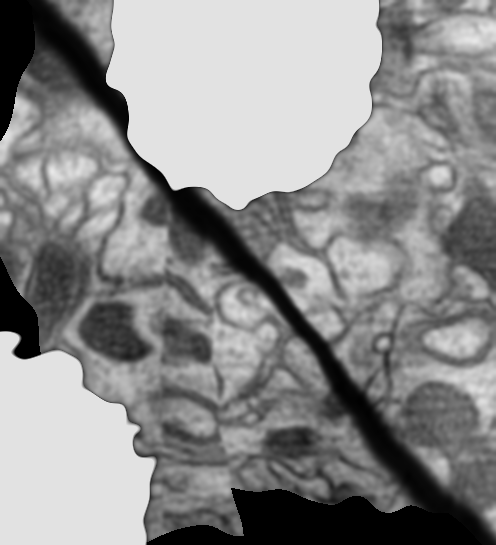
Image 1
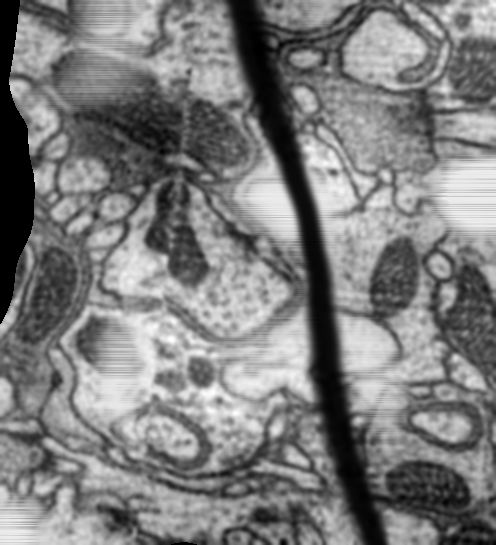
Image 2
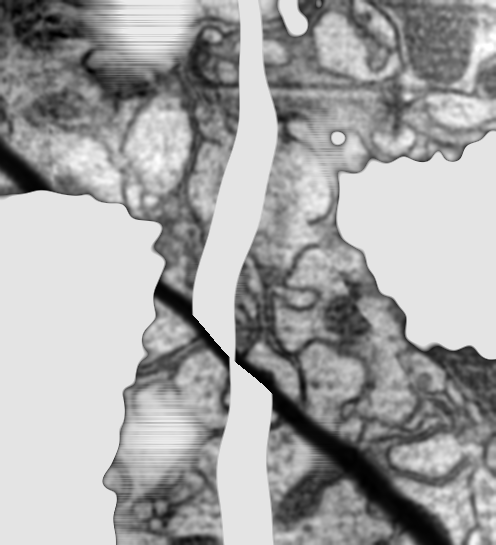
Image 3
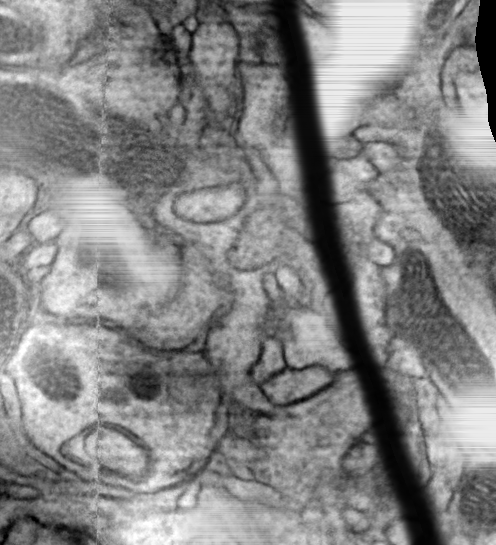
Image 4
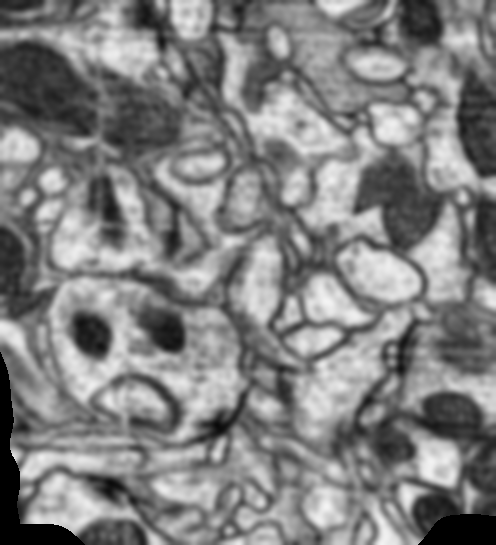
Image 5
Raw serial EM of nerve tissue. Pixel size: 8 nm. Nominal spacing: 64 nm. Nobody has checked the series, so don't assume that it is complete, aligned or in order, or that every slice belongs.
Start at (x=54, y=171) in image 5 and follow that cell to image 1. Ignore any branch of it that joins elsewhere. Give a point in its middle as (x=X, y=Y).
(x=103, y=194)

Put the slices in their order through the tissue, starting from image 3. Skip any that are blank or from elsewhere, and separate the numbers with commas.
3, 1, 2, 4, 5

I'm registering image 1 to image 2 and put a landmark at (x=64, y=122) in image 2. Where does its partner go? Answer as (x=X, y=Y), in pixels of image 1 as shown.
(x=46, y=110)

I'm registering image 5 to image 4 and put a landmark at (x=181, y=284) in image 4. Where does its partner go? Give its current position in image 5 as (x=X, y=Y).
(x=174, y=244)

